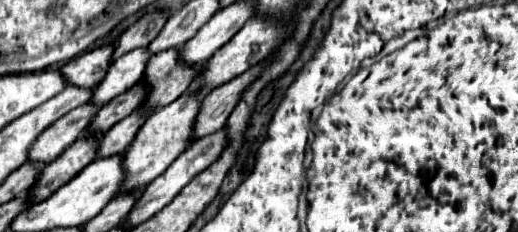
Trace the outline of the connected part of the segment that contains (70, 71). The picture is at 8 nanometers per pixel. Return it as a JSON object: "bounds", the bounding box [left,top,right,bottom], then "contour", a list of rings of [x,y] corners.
{"bounds":[61,44,115,88],"contour":[[[105,44],[101,48],[85,52],[83,56],[67,62],[61,68],[61,74],[67,78],[69,84],[77,84],[83,88],[89,88],[91,84],[99,84],[113,62],[111,60],[113,50],[115,44]]]}

